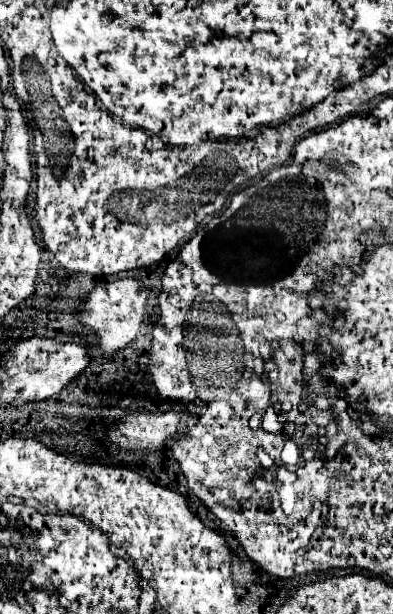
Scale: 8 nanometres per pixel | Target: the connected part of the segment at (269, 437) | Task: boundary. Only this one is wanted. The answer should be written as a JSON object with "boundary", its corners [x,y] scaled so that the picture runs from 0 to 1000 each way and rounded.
{"boundary":[[[664,695],[641,699],[639,704],[649,704],[659,710],[659,726],[649,723],[649,730],[679,730],[679,726],[705,726],[705,730],[690,730],[690,741],[712,741],[712,736],[723,726],[723,713],[700,707],[672,702]]]}

